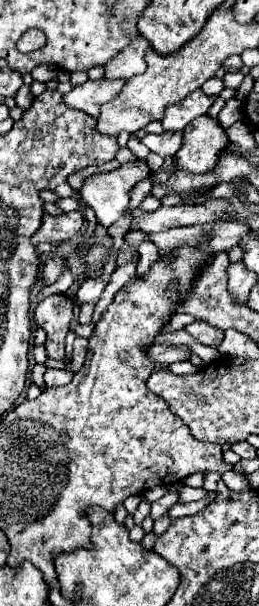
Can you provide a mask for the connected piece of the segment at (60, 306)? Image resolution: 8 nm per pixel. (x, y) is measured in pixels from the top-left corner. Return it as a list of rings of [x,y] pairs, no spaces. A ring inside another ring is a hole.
[[[51,295],[35,307],[33,319],[47,333],[47,355],[57,361],[65,359],[65,337],[71,331],[73,305],[73,299],[67,295]]]

